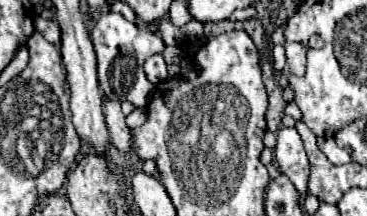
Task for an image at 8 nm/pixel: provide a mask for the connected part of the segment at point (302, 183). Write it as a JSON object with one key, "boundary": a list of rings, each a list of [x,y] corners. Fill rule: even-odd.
{"boundary":[[[283,127],[277,133],[275,161],[279,163],[279,171],[291,179],[295,189],[307,195],[307,177],[309,177],[309,161],[305,155],[305,147],[301,135],[295,127]]]}

